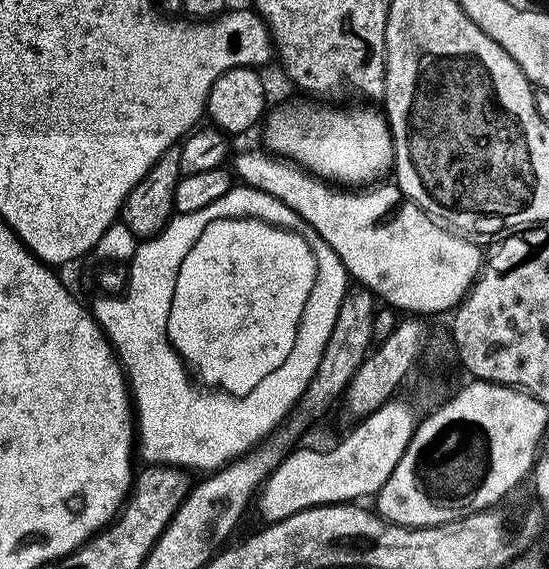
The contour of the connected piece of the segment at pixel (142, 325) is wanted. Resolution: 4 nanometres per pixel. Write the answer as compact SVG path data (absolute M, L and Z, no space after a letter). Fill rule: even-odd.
M203 210L202 216L194 216L192 213L175 215L159 235L143 239L139 243L142 245L135 250L134 257L130 260L128 283L125 285L124 295L121 298L102 298L104 300L92 308L94 319L97 320L99 328L106 333L106 338L126 373L132 404L136 409L136 440L139 445L142 443L142 456L146 459L145 463L150 466L217 470L255 446L254 432L258 438L262 438L281 424L291 409L295 408L299 398L305 395L309 382L315 376L329 347L339 307L349 289L349 273L336 272L336 278L332 282L326 282L324 288L320 288L322 296L326 286L330 288L326 292L326 298L320 302L309 302L317 266L314 264L314 255L307 247L306 239L301 233L286 231L285 228L279 228L268 221L253 218L214 220L206 226L206 216L210 216L210 212ZM266 256L274 259L274 272L266 269Z

